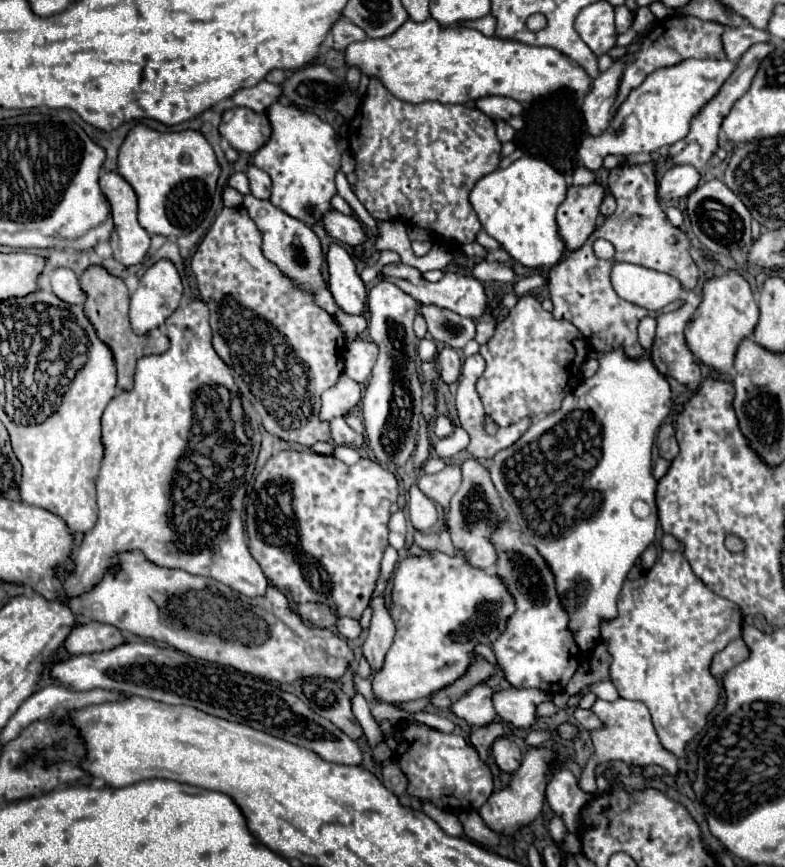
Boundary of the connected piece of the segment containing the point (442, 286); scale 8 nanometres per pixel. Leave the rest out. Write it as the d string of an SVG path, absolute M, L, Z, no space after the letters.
M400 262L398 264L386 264L382 268L382 272L384 272L386 280L396 284L398 288L402 288L406 294L410 294L412 298L416 298L422 304L434 304L438 308L452 310L452 312L456 312L460 316L466 316L466 318L472 318L472 320L476 320L476 318L480 318L482 314L488 312L488 298L486 298L484 286L474 276L468 276L468 274L462 274L462 272L446 272L440 282L430 284L420 276L420 272L416 268L404 266Z

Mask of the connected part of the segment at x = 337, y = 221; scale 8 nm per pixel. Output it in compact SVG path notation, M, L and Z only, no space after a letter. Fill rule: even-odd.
M334 208L322 216L322 226L334 240L340 240L348 246L356 246L366 240L364 226L358 222L358 218L346 216Z

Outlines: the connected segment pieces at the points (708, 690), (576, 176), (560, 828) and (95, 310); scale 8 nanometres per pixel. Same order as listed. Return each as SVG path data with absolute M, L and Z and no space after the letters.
M668 550L660 554L656 564L644 576L624 582L618 596L618 616L600 622L600 636L602 640L608 640L608 652L612 654L610 676L614 686L622 698L640 700L648 706L662 746L678 758L684 758L686 742L706 726L706 716L718 702L720 684L708 670L712 656L730 640L740 638L740 628L742 610L734 602L708 590L694 572L690 572L690 564L686 564L682 552Z
M578 166L576 172L572 174L572 184L574 184L574 186L590 184L590 182L594 182L594 180L596 180L596 174L594 174L594 172L586 172L586 168L582 168L582 166Z
M552 816L548 823L548 830L550 830L550 836L552 836L552 840L554 842L562 842L564 838L566 838L566 834L568 834L568 830L566 830L566 826L564 826L564 822L562 822L562 818L560 816Z
M100 266L88 268L84 272L84 276L80 278L80 288L86 294L84 314L92 322L98 338L110 348L110 352L114 356L114 364L116 364L116 370L118 370L118 388L132 390L136 362L142 356L166 352L168 350L166 334L160 328L146 334L146 336L136 336L132 332L130 320L128 320L128 290L126 290L126 284L124 284L124 280L120 280L116 276L110 276L104 268L100 268Z

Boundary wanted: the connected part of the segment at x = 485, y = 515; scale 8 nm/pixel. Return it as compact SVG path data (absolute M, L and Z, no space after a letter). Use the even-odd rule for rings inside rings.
M474 458L466 460L462 464L462 486L452 496L452 502L450 502L448 528L450 528L454 548L464 552L464 558L472 568L480 568L480 570L494 568L494 546L490 544L488 538L490 538L490 532L494 530L494 524L502 522L504 518L506 518L506 510L490 480L488 470L482 464L478 464Z

